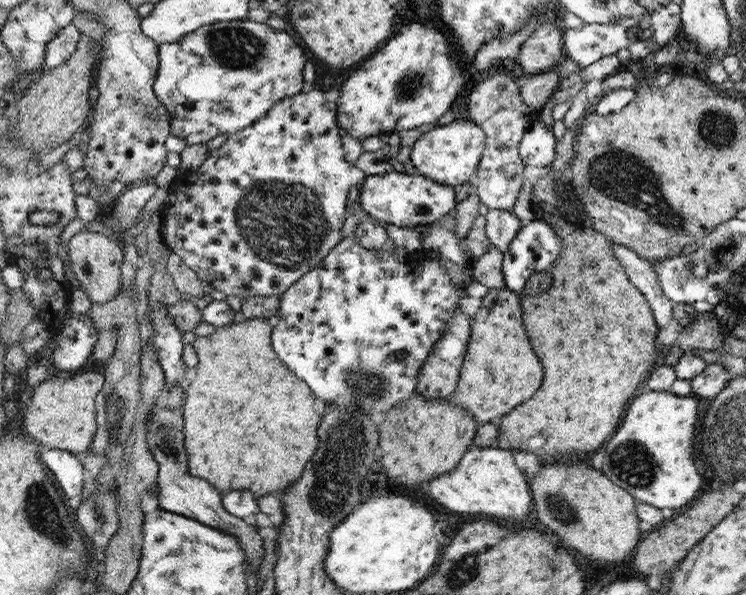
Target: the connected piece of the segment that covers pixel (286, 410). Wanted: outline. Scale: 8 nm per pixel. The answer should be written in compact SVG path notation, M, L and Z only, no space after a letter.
M247 319L218 327L214 334L199 337L194 344L199 356L200 380L190 385L183 409L188 422L192 474L210 480L222 492L244 488L254 496L280 492L302 476L306 462L318 448L320 416L312 408L314 394L304 380L296 378L278 360L279 355L271 344L273 330L266 319Z

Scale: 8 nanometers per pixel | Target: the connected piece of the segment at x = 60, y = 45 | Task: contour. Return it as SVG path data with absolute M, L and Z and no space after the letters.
M76 22L61 31L60 35L48 46L47 66L56 69L72 60L80 48L83 36L84 30L78 27Z

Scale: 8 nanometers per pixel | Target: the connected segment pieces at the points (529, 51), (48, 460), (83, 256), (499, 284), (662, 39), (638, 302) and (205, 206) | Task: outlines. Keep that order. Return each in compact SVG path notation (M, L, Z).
M540 21L537 30L522 43L517 63L528 75L548 73L562 56L562 50L562 32L550 21Z
M59 448L46 449L43 455L45 463L52 468L65 494L75 506L86 486L86 470L82 460L75 453Z
M84 228L74 235L68 246L70 261L76 278L82 288L92 297L94 304L106 304L113 301L122 292L122 266L124 266L124 247L112 241L108 236Z
M491 244L486 254L471 261L470 279L480 282L489 289L504 289L506 286L502 265L503 253Z
M670 1L651 12L648 20L648 25L654 28L652 40L664 46L676 36L681 26L681 6Z
M540 212L537 217L540 220L547 222L552 229L560 236L564 244L565 250L561 252L559 260L552 264L550 273L553 277L553 282L549 289L546 289L542 294L537 294L535 297L521 296L520 304L523 307L523 323L528 324L528 336L532 336L532 344L536 344L536 354L540 356L540 360L544 360L544 388L540 388L540 392L536 392L536 396L532 396L532 400L527 400L528 404L519 404L513 408L508 416L504 415L497 422L499 425L499 437L495 445L504 448L504 450L520 450L525 452L534 452L540 460L546 462L554 462L554 460L562 460L566 456L586 456L594 450L598 450L602 446L604 440L608 440L614 430L618 428L618 422L622 420L632 394L636 392L636 388L645 382L646 376L649 376L650 370L653 370L654 362L658 362L662 349L657 349L657 354L654 354L654 338L658 334L658 322L655 320L654 310L652 310L650 302L643 292L636 288L630 276L625 272L623 264L612 254L611 250L605 247L608 238L596 231L591 224L574 222L566 218L550 214L549 212Z
M310 88L300 95L284 98L275 104L258 122L242 131L229 135L227 141L218 149L212 151L205 160L204 166L196 172L179 175L170 188L170 197L166 204L167 216L162 230L164 242L173 252L180 255L190 268L209 286L214 286L226 295L241 298L262 295L282 295L284 291L294 286L302 276L318 267L326 258L328 252L342 240L340 228L344 226L344 206L348 200L348 192L354 184L361 183L367 174L346 161L342 149L341 130L336 126L337 108L334 102L326 100L326 94Z

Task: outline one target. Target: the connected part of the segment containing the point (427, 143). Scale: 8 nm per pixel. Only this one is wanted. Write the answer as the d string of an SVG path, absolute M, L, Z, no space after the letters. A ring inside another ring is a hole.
M454 120L452 124L436 127L424 133L411 147L411 161L418 169L419 175L428 177L438 184L458 187L466 184L470 176L476 172L476 168L479 168L478 162L481 162L480 156L483 156L486 147L486 133L470 120Z

